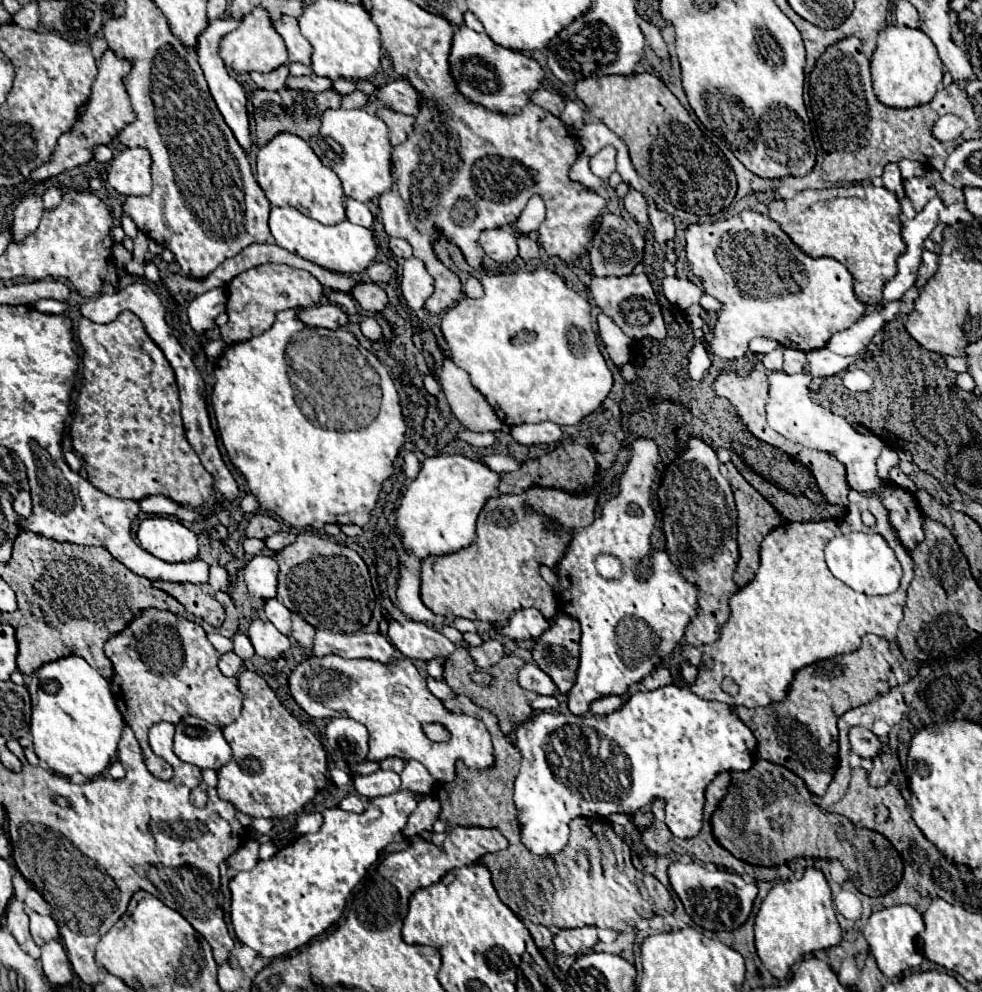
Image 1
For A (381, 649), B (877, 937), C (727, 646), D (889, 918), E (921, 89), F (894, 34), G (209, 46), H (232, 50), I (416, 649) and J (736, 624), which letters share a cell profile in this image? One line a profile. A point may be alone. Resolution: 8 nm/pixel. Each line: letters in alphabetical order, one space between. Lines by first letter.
A
B D
C J
E F
G
H
I

